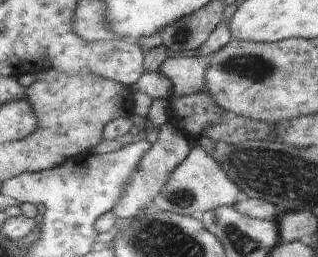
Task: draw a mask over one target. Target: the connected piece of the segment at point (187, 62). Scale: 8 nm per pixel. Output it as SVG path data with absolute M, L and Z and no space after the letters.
M187 55L187 57L168 57L160 67L160 74L167 77L173 85L174 91L169 100L168 121L173 113L171 103L175 97L195 95L205 87L205 77L202 70L204 62L200 61L199 55Z

